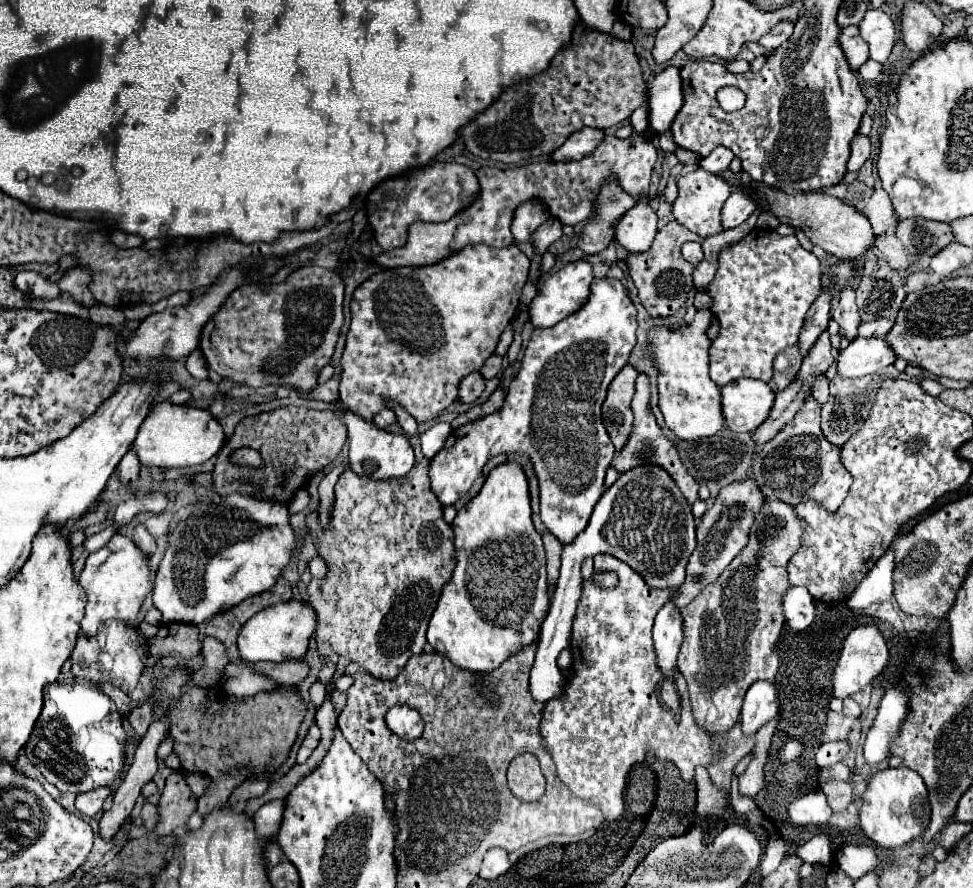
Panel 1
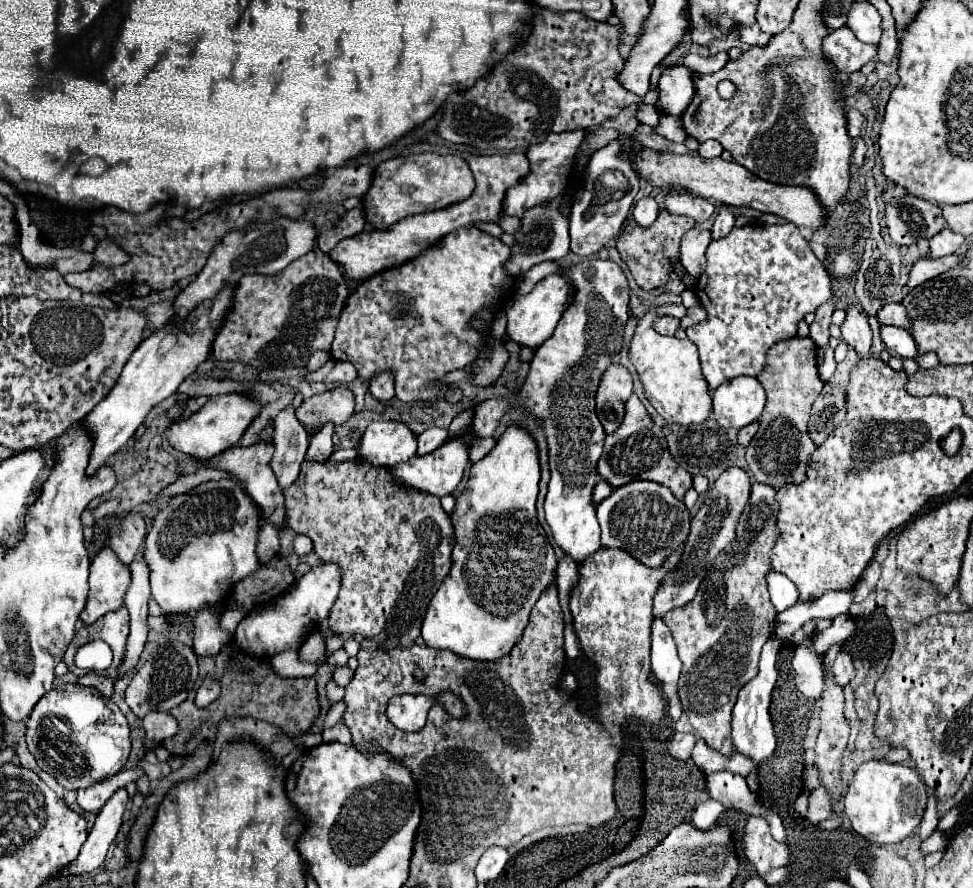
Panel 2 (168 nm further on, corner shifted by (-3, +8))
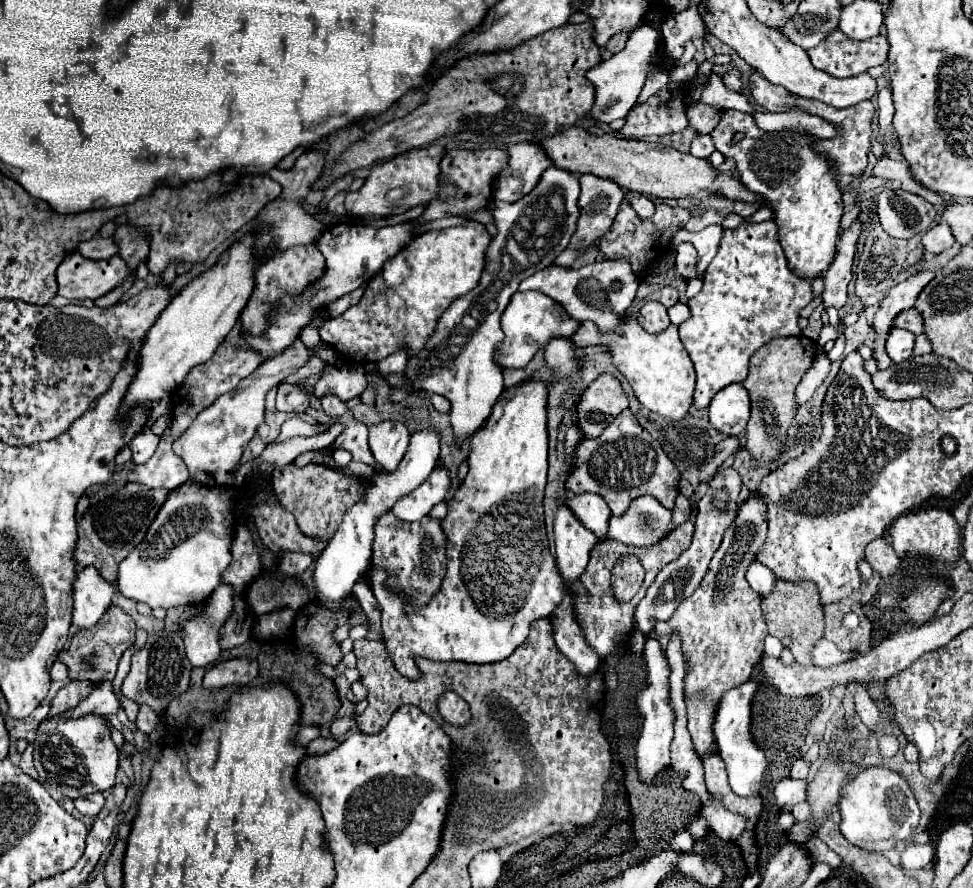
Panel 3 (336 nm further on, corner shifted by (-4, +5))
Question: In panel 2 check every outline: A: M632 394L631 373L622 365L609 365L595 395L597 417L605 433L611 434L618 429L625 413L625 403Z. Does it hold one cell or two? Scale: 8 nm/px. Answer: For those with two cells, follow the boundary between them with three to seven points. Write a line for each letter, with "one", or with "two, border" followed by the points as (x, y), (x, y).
A: one

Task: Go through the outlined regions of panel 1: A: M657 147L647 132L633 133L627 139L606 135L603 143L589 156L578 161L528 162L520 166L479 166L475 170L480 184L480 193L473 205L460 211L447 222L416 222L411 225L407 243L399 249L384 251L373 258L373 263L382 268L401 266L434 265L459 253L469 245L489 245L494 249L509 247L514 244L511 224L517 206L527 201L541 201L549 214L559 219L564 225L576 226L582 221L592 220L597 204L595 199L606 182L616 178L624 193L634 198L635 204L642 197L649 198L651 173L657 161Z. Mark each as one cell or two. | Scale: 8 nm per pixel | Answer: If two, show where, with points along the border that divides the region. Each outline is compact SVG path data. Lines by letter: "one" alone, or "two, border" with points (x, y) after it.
A: one

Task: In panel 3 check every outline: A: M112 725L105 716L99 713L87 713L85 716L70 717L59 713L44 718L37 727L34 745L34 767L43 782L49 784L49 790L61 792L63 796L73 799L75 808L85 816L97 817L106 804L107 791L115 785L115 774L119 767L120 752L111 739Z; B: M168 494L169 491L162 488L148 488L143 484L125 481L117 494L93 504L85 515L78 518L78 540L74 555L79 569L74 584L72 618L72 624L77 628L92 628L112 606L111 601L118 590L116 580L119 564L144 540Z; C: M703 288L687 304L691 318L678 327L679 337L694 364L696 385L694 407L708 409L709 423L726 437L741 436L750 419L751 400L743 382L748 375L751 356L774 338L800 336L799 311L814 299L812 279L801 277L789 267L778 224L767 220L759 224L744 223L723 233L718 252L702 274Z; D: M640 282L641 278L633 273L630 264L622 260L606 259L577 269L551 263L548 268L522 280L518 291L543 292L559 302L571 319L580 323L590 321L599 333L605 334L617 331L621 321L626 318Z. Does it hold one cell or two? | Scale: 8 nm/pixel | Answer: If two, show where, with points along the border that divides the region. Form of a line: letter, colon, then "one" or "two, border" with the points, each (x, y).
A: two, border (106, 792), (104, 790), (94, 791), (88, 795), (77, 797), (74, 801)
B: two, border (79, 568), (91, 565), (107, 580), (115, 583)
C: two, border (741, 383), (733, 382), (723, 387), (710, 400), (708, 408)
D: one

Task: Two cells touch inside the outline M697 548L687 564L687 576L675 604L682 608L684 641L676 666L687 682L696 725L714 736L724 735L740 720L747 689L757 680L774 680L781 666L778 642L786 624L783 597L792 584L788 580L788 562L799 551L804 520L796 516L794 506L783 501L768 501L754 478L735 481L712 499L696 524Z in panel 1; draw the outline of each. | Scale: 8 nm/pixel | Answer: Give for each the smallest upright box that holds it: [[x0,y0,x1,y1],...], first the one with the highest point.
[[675,477,766,607],[676,501,804,736]]

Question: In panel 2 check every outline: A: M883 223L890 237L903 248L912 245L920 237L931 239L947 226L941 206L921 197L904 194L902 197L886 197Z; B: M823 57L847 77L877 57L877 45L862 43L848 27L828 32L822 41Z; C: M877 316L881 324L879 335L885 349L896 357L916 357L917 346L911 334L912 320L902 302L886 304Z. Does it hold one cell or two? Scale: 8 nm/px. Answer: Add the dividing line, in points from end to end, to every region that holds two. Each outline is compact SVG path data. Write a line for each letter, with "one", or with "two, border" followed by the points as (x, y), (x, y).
A: one
B: one
C: two, border (881, 326), (884, 324), (901, 326), (910, 332)

